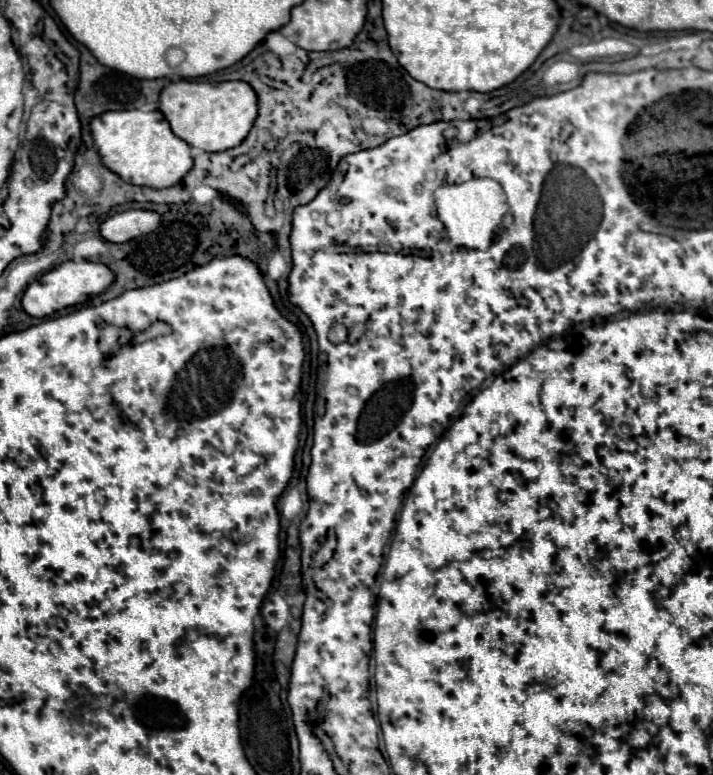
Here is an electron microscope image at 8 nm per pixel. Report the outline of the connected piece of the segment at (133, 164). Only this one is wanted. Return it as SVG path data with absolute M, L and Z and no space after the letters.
M116 110L102 112L90 122L90 132L102 164L118 174L128 184L150 186L150 188L168 188L178 184L192 168L190 146L174 136L170 124L162 112L142 112L142 110Z

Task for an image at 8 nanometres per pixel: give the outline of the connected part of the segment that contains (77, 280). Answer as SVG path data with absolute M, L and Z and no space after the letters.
M68 260L68 262L62 262L56 268L48 270L46 274L42 274L38 280L34 280L26 288L26 292L22 296L22 310L34 318L44 318L44 316L60 312L64 308L82 304L92 296L102 294L112 282L114 282L114 274L108 270L108 266L98 264L98 262L88 262L88 260L80 260L80 262Z

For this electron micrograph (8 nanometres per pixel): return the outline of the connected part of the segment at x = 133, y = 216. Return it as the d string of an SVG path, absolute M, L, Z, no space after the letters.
M124 210L100 224L100 234L108 242L128 242L152 232L160 224L160 216L152 210Z

